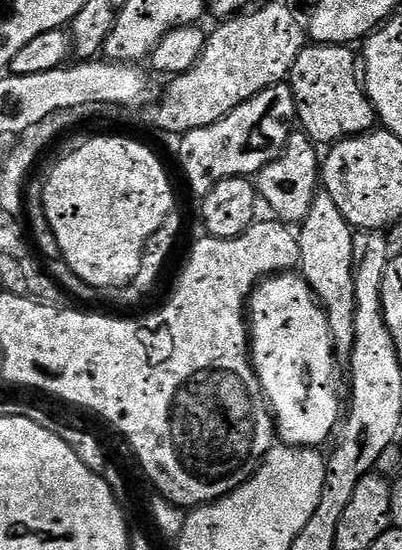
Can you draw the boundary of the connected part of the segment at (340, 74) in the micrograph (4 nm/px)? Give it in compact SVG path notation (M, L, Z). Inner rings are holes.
M309 44L297 56L297 64L291 69L289 85L295 97L295 112L302 133L316 144L334 144L356 134L366 134L377 126L375 106L367 99L367 91L361 81L361 66L350 45L347 44Z

